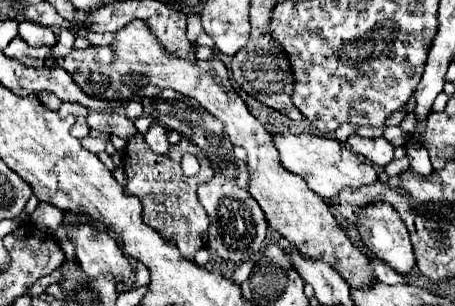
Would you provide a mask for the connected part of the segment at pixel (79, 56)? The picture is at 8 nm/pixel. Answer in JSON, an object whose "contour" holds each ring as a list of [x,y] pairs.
{"contour":[[[134,20],[116,34],[116,40],[110,46],[90,46],[86,50],[74,50],[64,58],[56,58],[56,64],[64,68],[84,92],[104,100],[158,96],[166,88],[172,88],[184,96],[192,96],[208,114],[224,124],[224,136],[232,142],[232,146],[242,146],[246,150],[250,176],[248,192],[264,210],[268,224],[276,232],[280,232],[290,244],[294,244],[304,256],[334,266],[350,286],[362,288],[374,282],[374,274],[368,266],[368,256],[352,246],[346,232],[332,216],[328,202],[316,196],[316,192],[312,192],[304,184],[304,178],[288,172],[282,166],[272,134],[258,118],[250,114],[244,100],[232,88],[226,66],[218,58],[192,62],[180,56],[172,56],[152,34],[148,24],[144,24],[142,20]]]}

